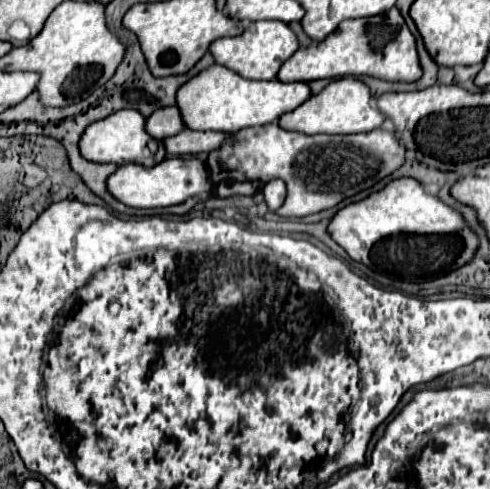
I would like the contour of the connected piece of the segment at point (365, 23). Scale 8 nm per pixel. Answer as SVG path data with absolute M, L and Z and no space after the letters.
M396 7L384 15L342 21L338 29L318 45L298 49L294 57L280 67L278 79L310 83L316 79L336 79L346 75L352 77L372 75L384 81L406 81L406 83L418 81L422 77L416 39Z

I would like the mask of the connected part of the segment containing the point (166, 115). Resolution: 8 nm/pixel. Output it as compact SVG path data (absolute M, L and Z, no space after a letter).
M178 107L158 109L146 121L146 131L158 141L168 139L170 135L178 135L184 129L186 129L186 125L184 125L184 119L182 119L182 113L178 111Z

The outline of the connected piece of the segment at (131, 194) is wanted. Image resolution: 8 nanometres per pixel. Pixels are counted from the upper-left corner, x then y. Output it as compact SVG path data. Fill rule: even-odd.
M172 157L172 159L166 159L164 163L158 163L154 167L142 167L136 163L130 163L126 167L118 167L118 171L112 173L108 179L108 189L118 201L122 201L130 207L152 209L152 207L180 205L190 197L196 197L200 193L210 193L212 179L210 179L208 167L202 159L198 159L198 157L190 157L190 159Z

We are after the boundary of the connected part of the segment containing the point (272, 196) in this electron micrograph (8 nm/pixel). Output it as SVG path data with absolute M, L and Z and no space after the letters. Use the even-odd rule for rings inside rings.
M272 179L264 185L264 199L270 211L276 211L286 199L286 185L282 179Z

